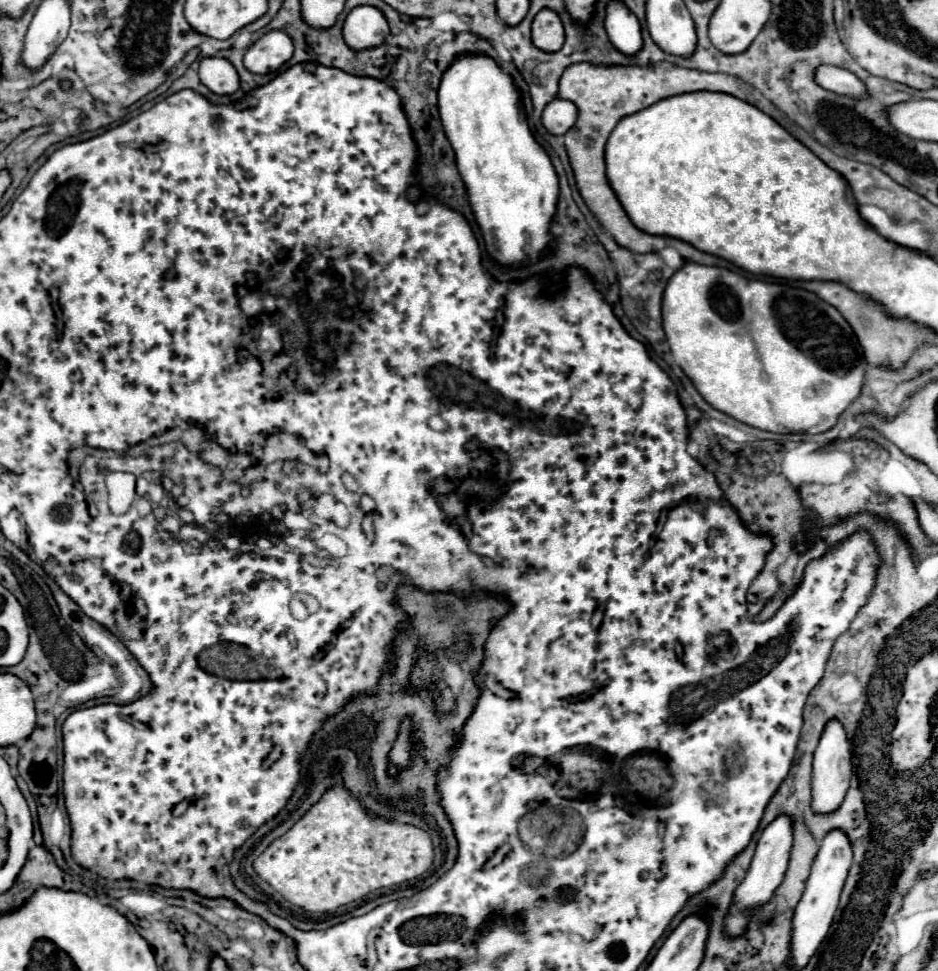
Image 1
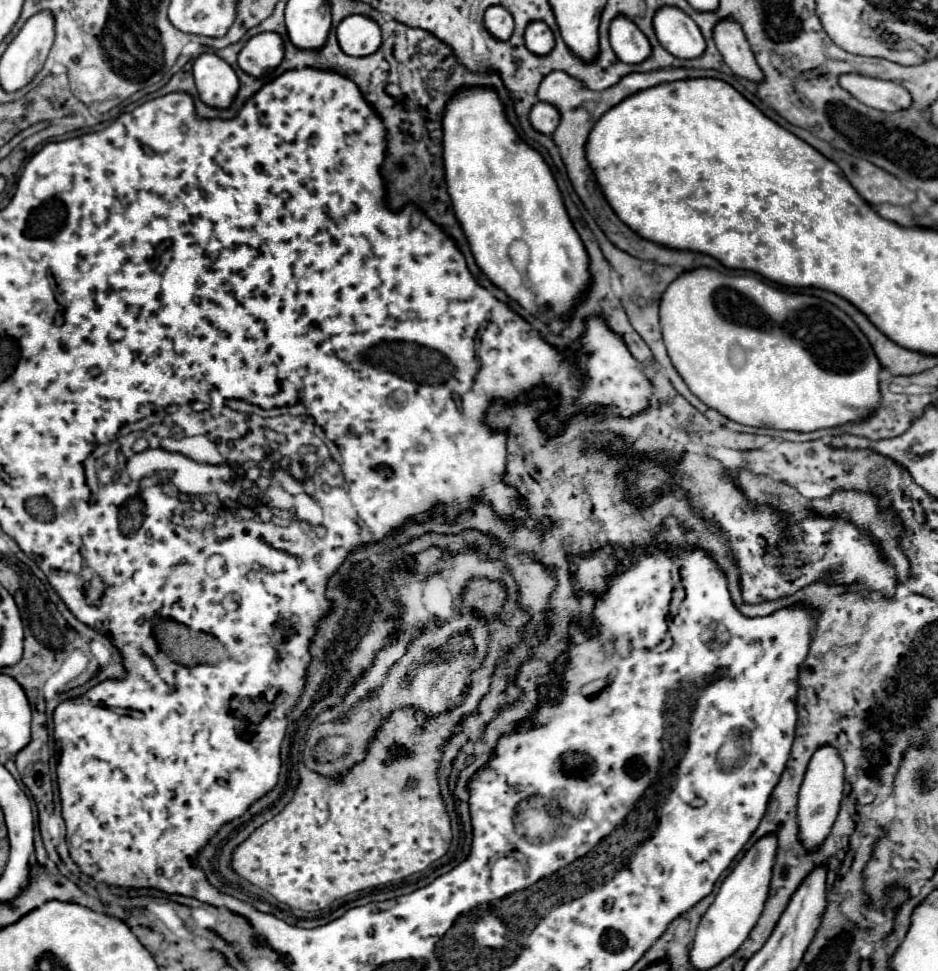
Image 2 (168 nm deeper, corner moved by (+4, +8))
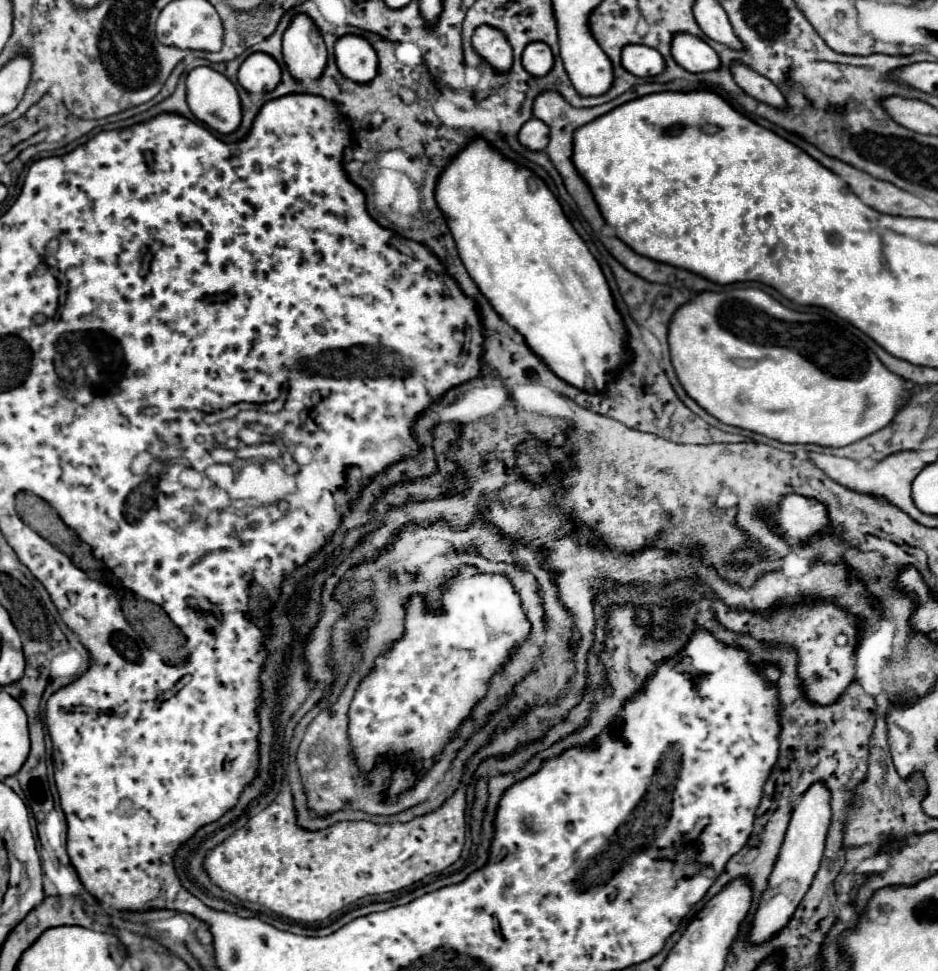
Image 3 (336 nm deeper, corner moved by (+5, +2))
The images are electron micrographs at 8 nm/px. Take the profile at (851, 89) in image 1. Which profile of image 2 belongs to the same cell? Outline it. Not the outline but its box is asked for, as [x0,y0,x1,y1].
[840,74,910,112]

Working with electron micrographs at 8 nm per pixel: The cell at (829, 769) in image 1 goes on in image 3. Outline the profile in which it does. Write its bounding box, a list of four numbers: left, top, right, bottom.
[747,782,831,946]

